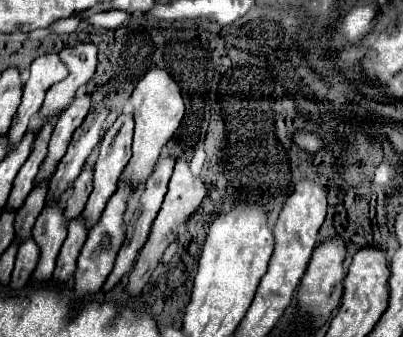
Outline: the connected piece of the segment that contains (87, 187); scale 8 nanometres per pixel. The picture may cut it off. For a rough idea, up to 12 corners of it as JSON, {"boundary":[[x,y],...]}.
{"boundary":[[85,169],[65,201],[65,221],[77,219],[91,193],[93,169]]}

